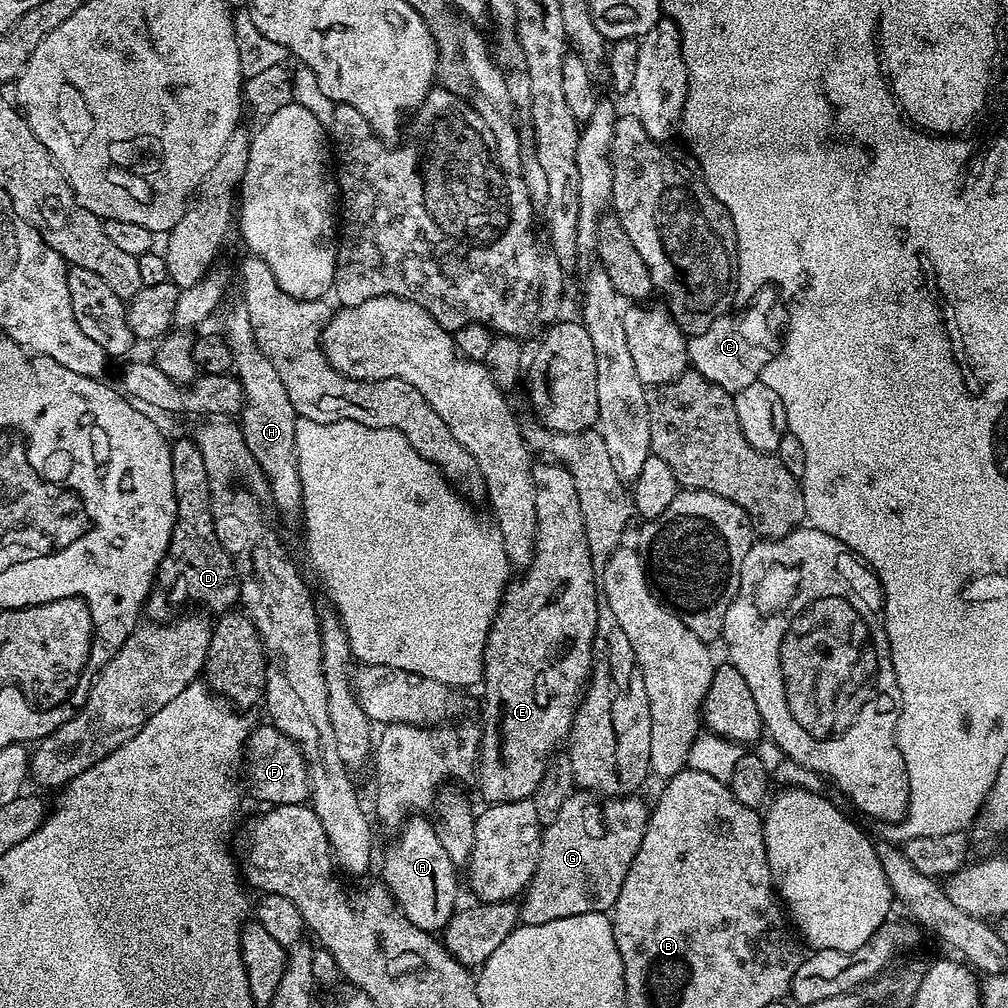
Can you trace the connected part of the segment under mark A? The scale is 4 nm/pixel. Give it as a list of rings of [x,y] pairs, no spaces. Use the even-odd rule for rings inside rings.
[[[416,814],[405,820],[398,832],[400,837],[385,850],[382,882],[396,900],[396,905],[400,907],[402,914],[406,918],[410,918],[410,922],[414,922],[414,926],[418,926],[418,930],[436,934],[446,927],[452,913],[457,911],[456,872],[458,872],[458,868],[457,865],[450,862],[450,854],[446,854],[442,842],[438,842],[435,823],[431,819],[422,820],[421,818],[421,815]]]

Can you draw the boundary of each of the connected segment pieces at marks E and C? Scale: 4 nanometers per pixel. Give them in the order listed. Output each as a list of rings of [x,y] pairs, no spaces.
[[[536,462],[532,465],[534,478],[534,510],[536,511],[536,553],[529,568],[516,580],[509,583],[500,608],[492,623],[488,641],[484,647],[484,675],[482,689],[484,688],[484,729],[478,732],[480,737],[480,755],[476,765],[475,783],[480,783],[480,796],[485,805],[505,804],[519,800],[531,800],[538,790],[538,782],[542,782],[542,774],[548,769],[553,759],[556,747],[567,741],[569,732],[573,731],[572,719],[576,713],[578,698],[583,696],[592,674],[592,643],[596,637],[598,626],[598,610],[601,601],[598,599],[598,568],[592,565],[594,554],[586,542],[586,522],[582,518],[582,502],[578,502],[578,490],[574,490],[574,478],[570,478],[570,470],[563,468],[555,462]]]
[[[734,314],[719,316],[702,334],[688,341],[689,365],[702,378],[722,386],[730,393],[741,392],[764,375],[766,362],[770,362],[778,351],[778,336],[767,328],[765,317]]]

